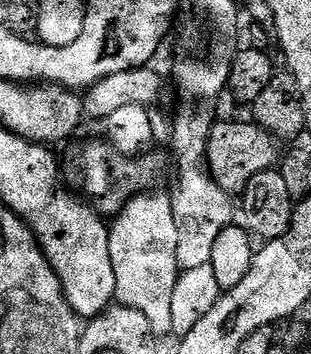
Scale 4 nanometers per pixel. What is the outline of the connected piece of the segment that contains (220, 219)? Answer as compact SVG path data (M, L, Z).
M184 107L172 124L170 146L176 150L176 163L180 166L180 191L171 192L170 198L174 225L178 228L178 265L181 271L199 269L201 265L210 263L210 253L214 253L214 240L218 233L234 223L233 196L213 181L206 166L213 122L213 116L203 115L198 108Z

